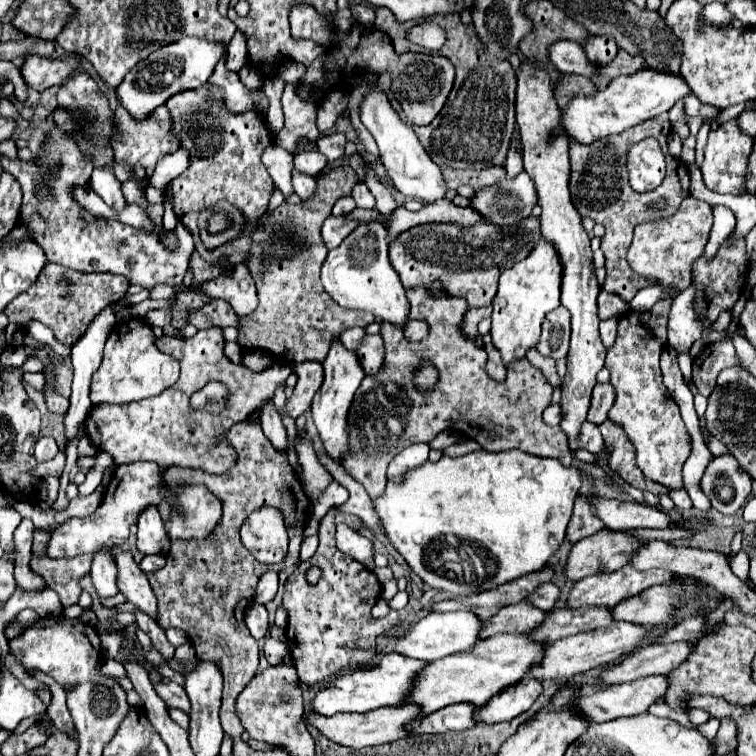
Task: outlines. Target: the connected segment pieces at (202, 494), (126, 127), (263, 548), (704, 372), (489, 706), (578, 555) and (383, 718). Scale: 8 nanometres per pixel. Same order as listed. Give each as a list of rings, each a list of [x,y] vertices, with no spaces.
[[[183,483],[173,487],[173,497],[165,497],[169,507],[171,507],[171,517],[167,521],[163,521],[165,531],[169,535],[171,541],[177,539],[205,539],[215,525],[221,519],[221,501],[219,497],[215,497],[205,485],[197,483]]]
[[[117,105],[115,111],[115,127],[119,131],[117,139],[113,141],[113,151],[115,151],[115,161],[127,161],[133,165],[135,175],[139,179],[149,179],[153,175],[153,169],[157,165],[157,161],[161,157],[165,157],[171,151],[179,149],[179,137],[173,135],[173,119],[171,113],[167,111],[167,107],[159,107],[149,119],[145,119],[145,123],[133,123],[133,119],[129,119],[127,111]]]
[[[259,507],[241,527],[243,545],[257,561],[281,563],[287,555],[287,529],[277,509]]]
[[[725,337],[713,345],[705,345],[703,351],[693,359],[693,383],[699,393],[703,397],[709,397],[721,369],[731,365],[741,365],[731,337]]]
[[[525,675],[519,683],[507,687],[505,691],[491,697],[485,705],[477,707],[473,713],[473,719],[477,723],[501,723],[511,721],[517,715],[529,711],[529,707],[535,703],[535,699],[541,695],[541,681]]]
[[[603,531],[593,537],[585,537],[573,545],[565,561],[563,575],[571,581],[579,581],[597,573],[613,573],[621,565],[627,565],[629,551],[637,547],[637,543],[641,541],[621,531]]]
[[[395,705],[395,707],[379,707],[361,715],[353,715],[353,713],[337,713],[329,719],[325,719],[323,715],[303,715],[303,719],[307,723],[311,723],[321,735],[325,735],[327,739],[331,739],[337,745],[345,745],[351,749],[363,749],[369,745],[383,745],[383,743],[391,743],[401,739],[401,723],[409,723],[409,719],[419,719],[419,707],[417,705]]]

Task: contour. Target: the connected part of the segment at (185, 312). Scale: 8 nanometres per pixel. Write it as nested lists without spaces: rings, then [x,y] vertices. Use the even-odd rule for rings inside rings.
[[[185,291],[185,293],[177,295],[175,305],[171,307],[171,315],[173,315],[171,325],[175,329],[183,329],[189,323],[189,315],[207,303],[211,303],[211,297],[207,297],[201,291]]]

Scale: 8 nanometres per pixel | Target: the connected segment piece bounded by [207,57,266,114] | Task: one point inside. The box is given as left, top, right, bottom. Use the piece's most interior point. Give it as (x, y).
(237, 98)

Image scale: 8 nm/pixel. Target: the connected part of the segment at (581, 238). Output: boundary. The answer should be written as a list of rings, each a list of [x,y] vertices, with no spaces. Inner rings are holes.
[[[521,65],[517,69],[517,103],[515,103],[515,111],[517,111],[517,125],[519,125],[519,135],[521,135],[521,145],[523,145],[523,163],[525,163],[525,171],[533,177],[537,193],[539,193],[539,205],[543,209],[541,213],[541,231],[543,235],[557,247],[559,255],[561,255],[561,265],[563,265],[563,285],[561,285],[561,305],[565,305],[571,313],[571,349],[567,355],[567,375],[563,379],[561,385],[561,407],[563,407],[563,421],[561,421],[561,429],[567,435],[577,435],[577,431],[581,429],[581,423],[585,421],[585,415],[589,411],[589,401],[591,401],[591,391],[595,387],[595,375],[603,369],[603,361],[605,361],[605,353],[607,349],[603,347],[601,339],[599,339],[599,319],[597,319],[597,295],[601,291],[597,279],[595,279],[595,267],[593,267],[593,257],[591,257],[591,247],[589,247],[589,237],[587,231],[583,229],[581,223],[581,215],[577,213],[577,209],[571,203],[571,195],[569,195],[569,141],[567,139],[549,139],[549,131],[553,131],[553,127],[557,127],[557,119],[559,119],[559,107],[555,103],[553,97],[553,85],[549,79],[549,73],[545,71],[545,67],[541,65]]]

